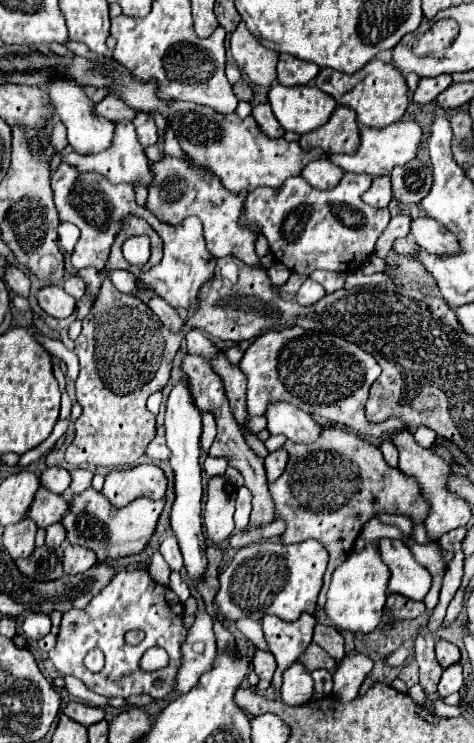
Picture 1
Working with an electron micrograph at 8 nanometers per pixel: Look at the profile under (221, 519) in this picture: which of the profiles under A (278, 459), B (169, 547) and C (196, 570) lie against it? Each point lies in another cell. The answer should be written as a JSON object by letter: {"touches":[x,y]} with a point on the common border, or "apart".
{"A":"apart","B":"apart","C":{"touches":[202,524]}}

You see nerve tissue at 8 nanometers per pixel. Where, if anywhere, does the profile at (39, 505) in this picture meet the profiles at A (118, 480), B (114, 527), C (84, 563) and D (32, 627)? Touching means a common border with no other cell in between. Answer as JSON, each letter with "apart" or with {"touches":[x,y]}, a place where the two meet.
{"A":"apart","B":{"touches":[67,510]},"C":"apart","D":"apart"}

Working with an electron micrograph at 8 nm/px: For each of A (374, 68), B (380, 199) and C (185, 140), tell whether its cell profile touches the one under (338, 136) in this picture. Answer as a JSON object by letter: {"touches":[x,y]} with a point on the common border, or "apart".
{"A":{"touches":[351,109]},"B":"apart","C":{"touches":[311,148]}}

